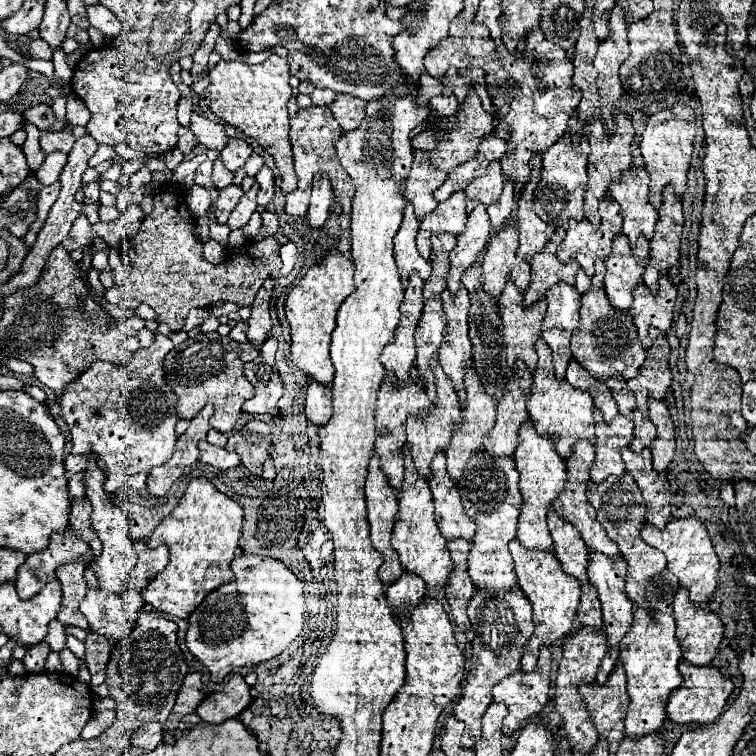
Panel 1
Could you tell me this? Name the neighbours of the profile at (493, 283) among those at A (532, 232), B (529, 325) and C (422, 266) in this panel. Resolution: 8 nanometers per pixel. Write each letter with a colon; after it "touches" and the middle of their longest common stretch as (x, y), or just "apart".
A: touches (517, 244)
B: touches (513, 284)
C: apart

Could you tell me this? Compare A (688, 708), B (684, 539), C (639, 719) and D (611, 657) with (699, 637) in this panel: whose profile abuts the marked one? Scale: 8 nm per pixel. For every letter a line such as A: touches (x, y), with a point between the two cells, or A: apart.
A: touches (693, 663)
B: touches (692, 601)
C: touches (675, 624)
D: apart

